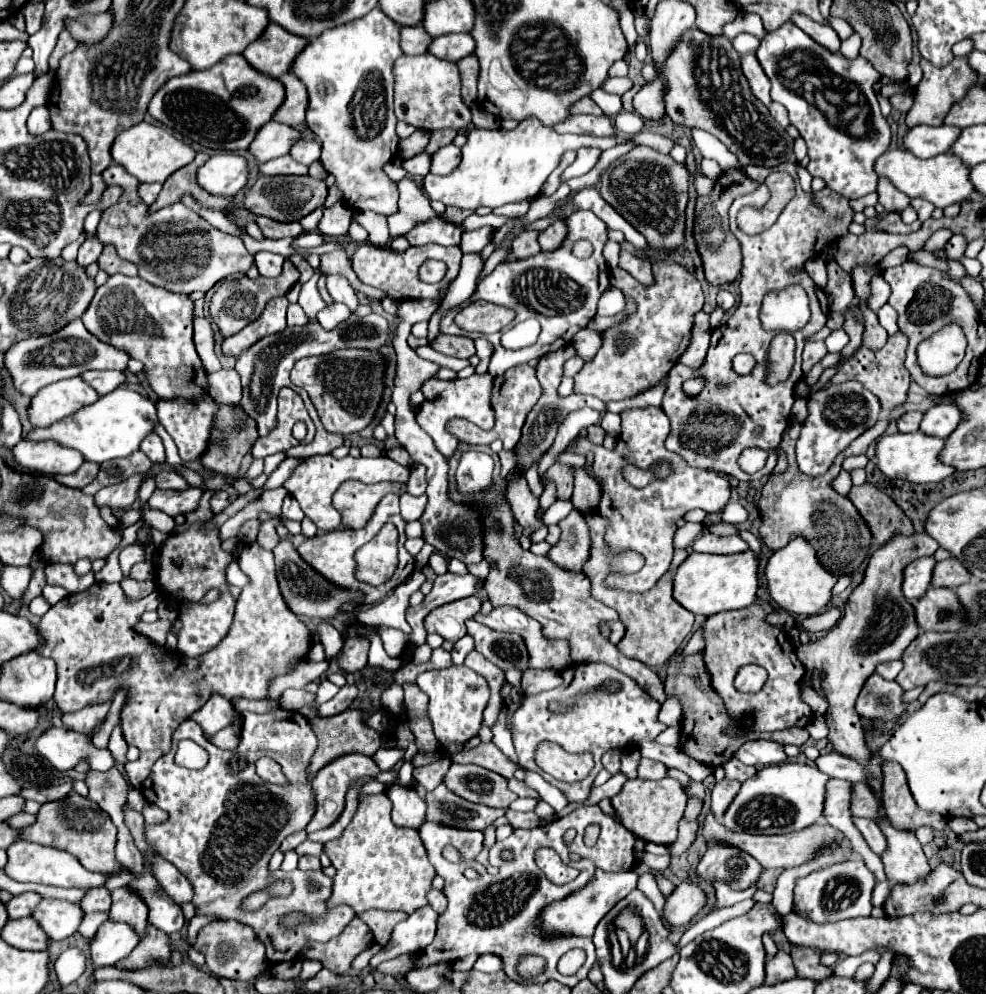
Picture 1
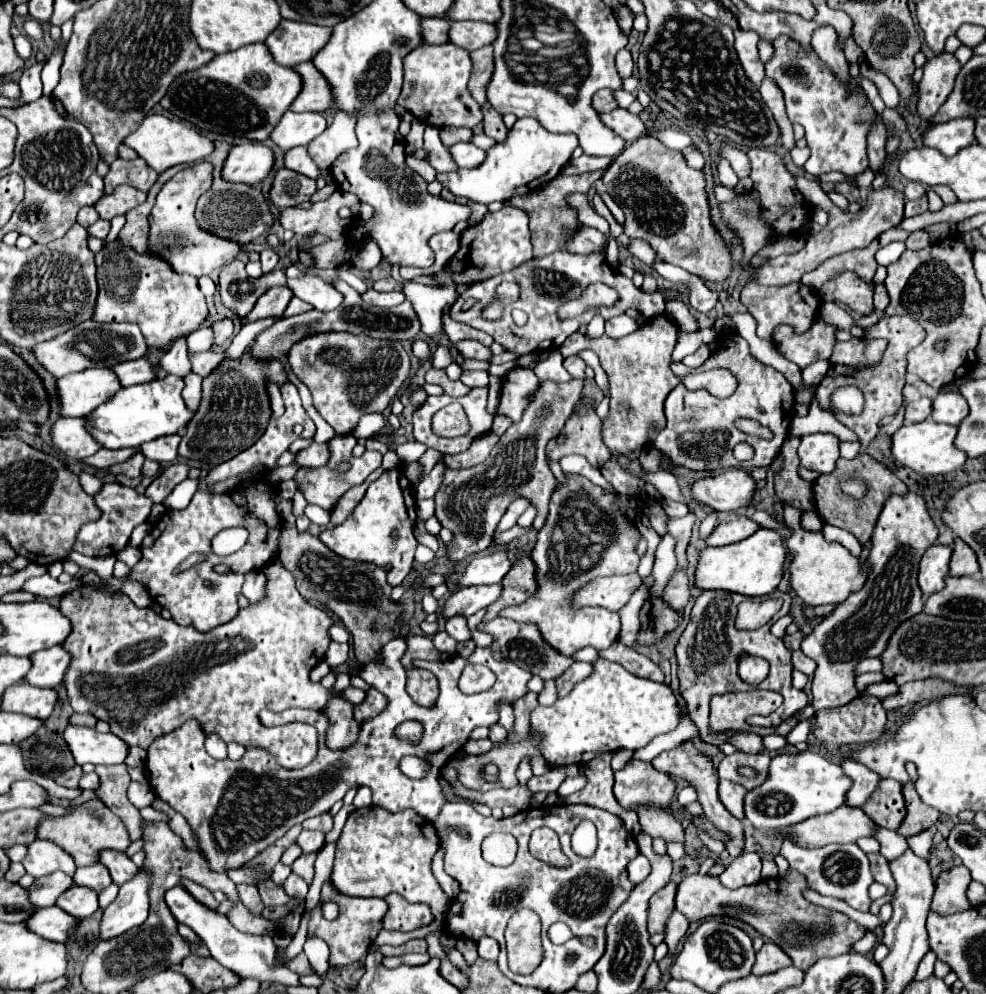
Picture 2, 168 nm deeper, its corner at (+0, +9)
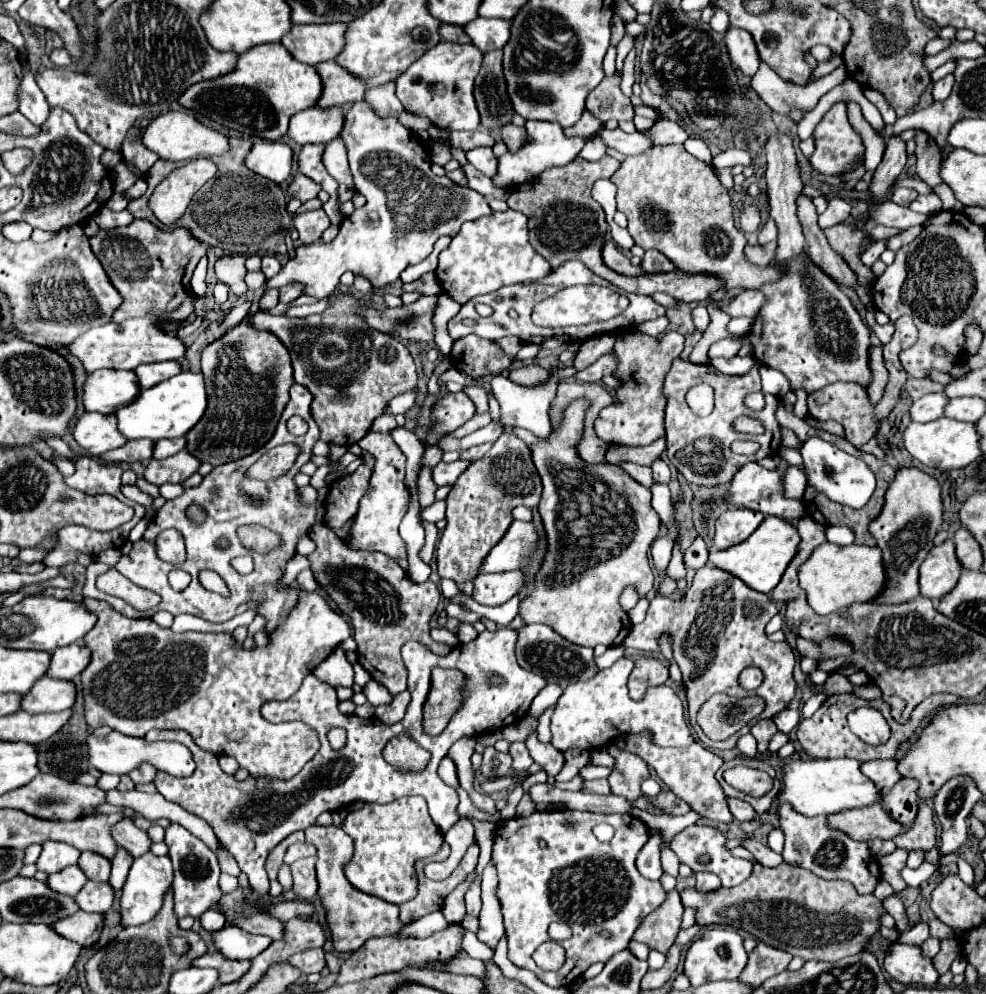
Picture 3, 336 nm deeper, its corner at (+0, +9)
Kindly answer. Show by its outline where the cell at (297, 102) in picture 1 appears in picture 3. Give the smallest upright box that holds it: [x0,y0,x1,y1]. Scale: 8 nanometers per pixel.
[317,60,367,108]

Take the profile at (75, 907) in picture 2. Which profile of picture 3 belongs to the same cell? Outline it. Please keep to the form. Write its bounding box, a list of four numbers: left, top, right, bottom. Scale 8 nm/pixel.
[75,882,115,912]

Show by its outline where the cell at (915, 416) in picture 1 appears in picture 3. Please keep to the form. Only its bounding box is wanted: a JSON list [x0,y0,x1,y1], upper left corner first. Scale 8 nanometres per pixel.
[911,392,949,422]

